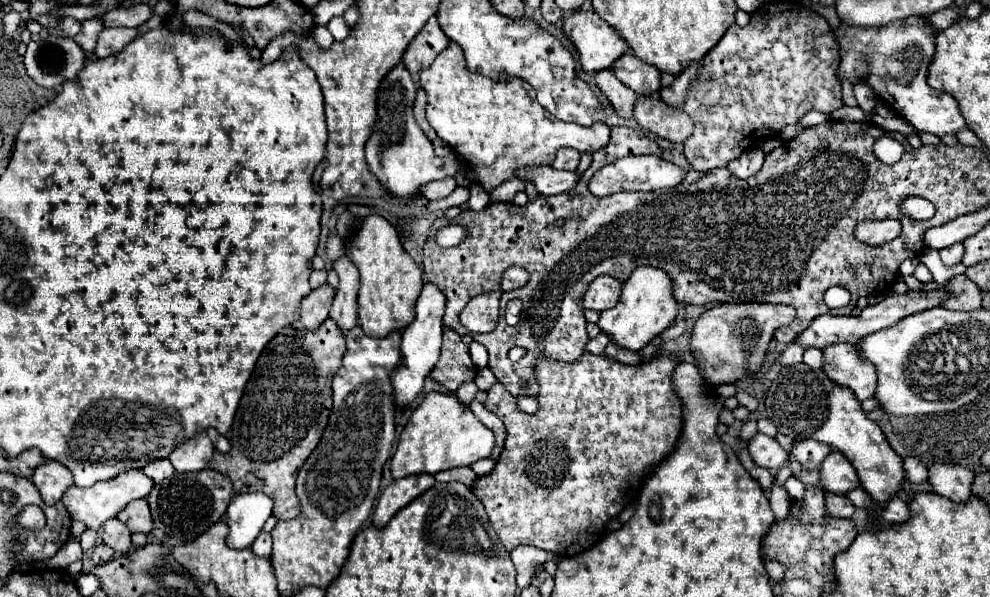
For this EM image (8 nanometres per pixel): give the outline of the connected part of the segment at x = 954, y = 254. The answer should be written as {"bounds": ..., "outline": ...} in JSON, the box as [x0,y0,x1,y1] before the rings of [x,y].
{"bounds":[940,243,964,265],"outline":[[[962,243],[952,245],[952,247],[940,251],[940,257],[942,257],[942,261],[944,261],[946,265],[956,265],[956,263],[960,263],[960,261],[962,261],[962,255],[964,255],[964,245],[962,245]]]}

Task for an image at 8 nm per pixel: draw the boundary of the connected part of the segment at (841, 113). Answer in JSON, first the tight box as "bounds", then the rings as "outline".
{"bounds":[830,107,866,121],"outline":[[[840,107],[830,113],[834,121],[866,121],[866,115],[858,107]]]}

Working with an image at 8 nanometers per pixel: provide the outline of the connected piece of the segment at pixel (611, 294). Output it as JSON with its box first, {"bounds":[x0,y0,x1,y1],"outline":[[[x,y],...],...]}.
{"bounds":[584,275,622,313],"outline":[[[600,275],[590,283],[590,287],[584,295],[584,309],[594,309],[600,313],[608,307],[614,307],[618,303],[620,291],[622,291],[620,281],[608,277],[608,275]]]}

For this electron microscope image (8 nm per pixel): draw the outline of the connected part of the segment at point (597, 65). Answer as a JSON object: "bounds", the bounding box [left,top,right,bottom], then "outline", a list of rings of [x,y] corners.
{"bounds":[562,9,628,73],"outline":[[[578,9],[564,19],[562,31],[576,47],[584,73],[610,69],[612,63],[628,51],[628,45],[620,41],[616,31],[612,31],[612,27],[594,11]]]}

